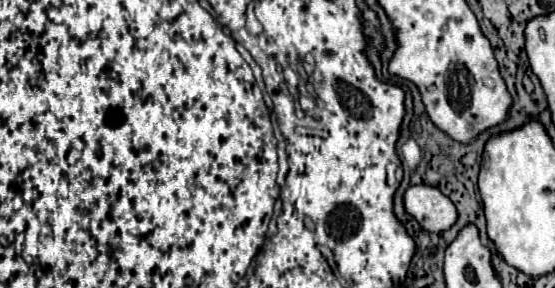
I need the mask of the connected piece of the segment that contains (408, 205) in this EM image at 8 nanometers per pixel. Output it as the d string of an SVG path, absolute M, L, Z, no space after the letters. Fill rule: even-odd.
M411 186L405 192L405 210L427 232L445 232L457 222L455 204L433 186Z

